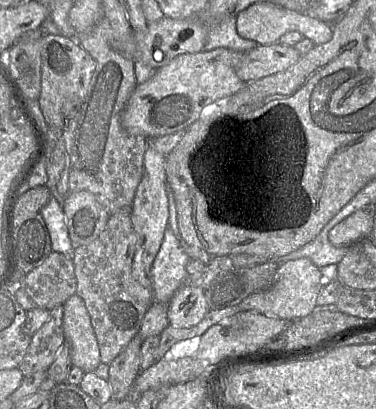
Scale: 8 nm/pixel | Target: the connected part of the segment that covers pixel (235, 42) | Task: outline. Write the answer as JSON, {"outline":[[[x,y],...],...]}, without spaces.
{"outline":[[[229,16],[210,27],[204,50],[224,47],[238,52],[247,52],[257,45],[256,42],[238,35],[235,16]]]}

